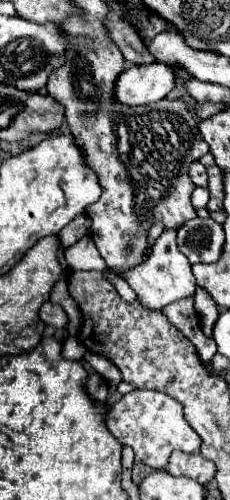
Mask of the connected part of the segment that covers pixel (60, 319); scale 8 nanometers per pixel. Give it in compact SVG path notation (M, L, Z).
M46 302L42 308L40 308L40 318L52 326L52 328L66 328L68 326L68 316L64 312L62 306L56 306L52 302Z

